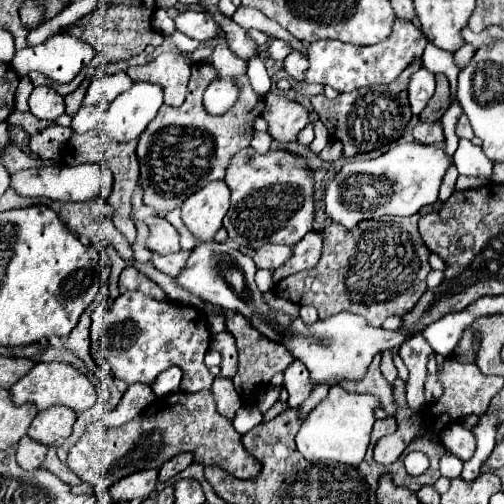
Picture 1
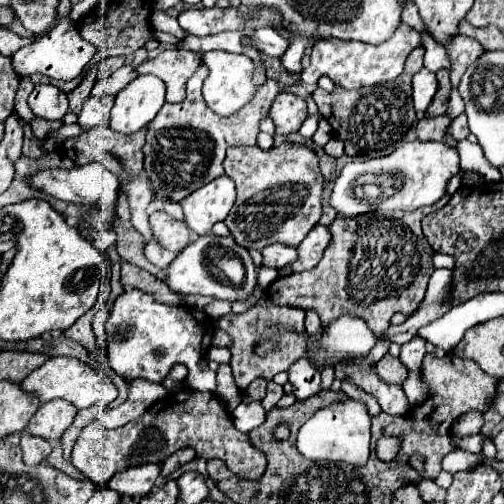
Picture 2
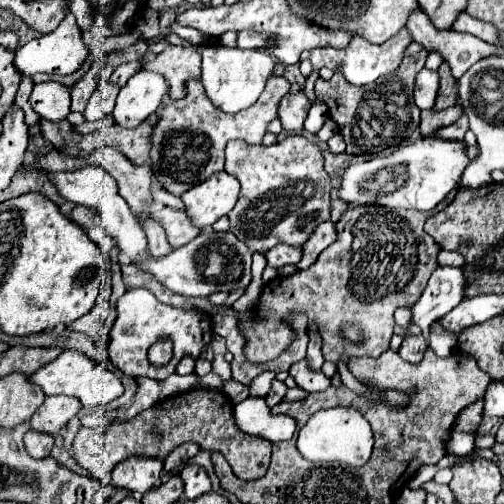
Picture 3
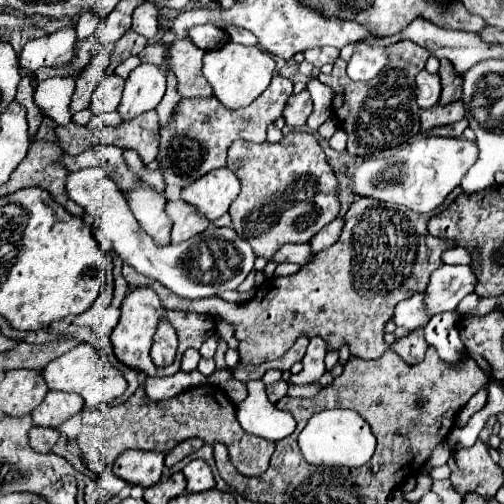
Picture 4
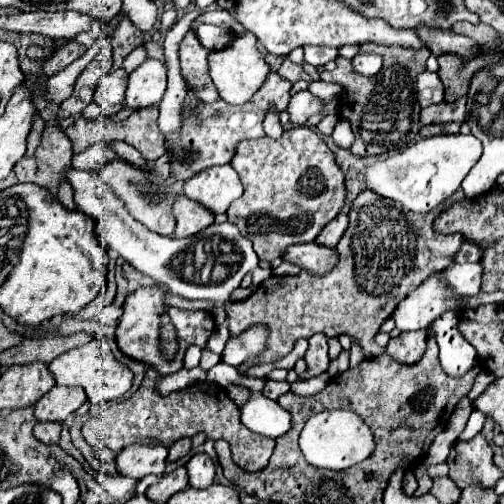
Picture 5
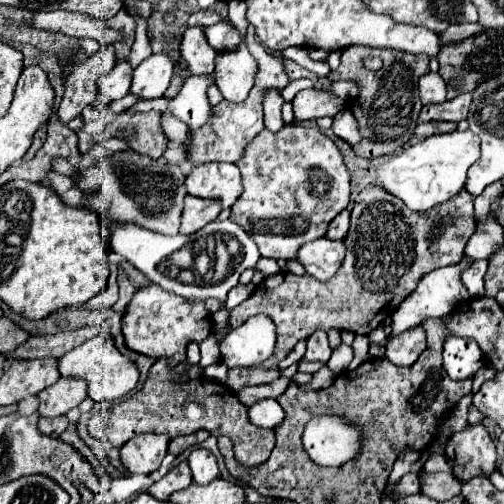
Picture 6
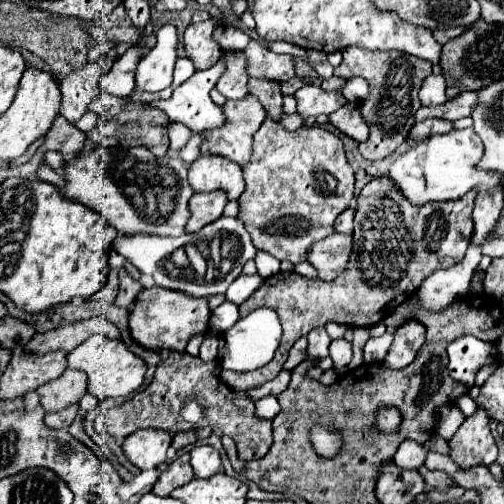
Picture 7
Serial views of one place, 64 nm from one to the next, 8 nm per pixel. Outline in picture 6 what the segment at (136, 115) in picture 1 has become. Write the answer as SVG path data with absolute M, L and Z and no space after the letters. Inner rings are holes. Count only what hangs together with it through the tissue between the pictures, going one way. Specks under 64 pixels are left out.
M152 54L132 72L130 92L142 100L162 98L170 86L174 64L166 54Z

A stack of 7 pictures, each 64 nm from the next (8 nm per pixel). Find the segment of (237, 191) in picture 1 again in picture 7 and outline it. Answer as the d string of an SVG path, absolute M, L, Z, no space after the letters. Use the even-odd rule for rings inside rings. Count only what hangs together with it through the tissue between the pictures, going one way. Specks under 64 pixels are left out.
M266 118L262 128L254 136L252 158L242 166L242 172L246 190L238 198L240 208L236 218L244 222L258 250L264 250L274 258L288 260L292 264L306 260L308 248L316 240L332 234L336 216L350 206L350 200L354 196L354 172L346 160L342 142L336 134L320 126L302 126L296 132L288 132L282 124Z

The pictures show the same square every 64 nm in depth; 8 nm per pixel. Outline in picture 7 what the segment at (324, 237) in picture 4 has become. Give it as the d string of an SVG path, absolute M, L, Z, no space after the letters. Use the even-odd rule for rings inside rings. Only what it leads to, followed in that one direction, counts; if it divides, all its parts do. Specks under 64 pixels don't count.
M354 208L344 210L344 212L336 218L334 232L340 232L340 234L350 234L350 232L352 232L352 216L354 216Z

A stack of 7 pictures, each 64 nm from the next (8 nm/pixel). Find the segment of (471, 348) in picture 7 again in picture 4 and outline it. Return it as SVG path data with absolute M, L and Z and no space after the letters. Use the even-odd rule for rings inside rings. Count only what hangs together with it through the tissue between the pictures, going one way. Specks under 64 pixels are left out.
M450 312L434 316L426 324L424 332L426 332L426 342L436 348L438 356L444 362L456 364L456 360L460 360L460 356L464 354L464 344L458 336L458 326L456 320L452 320Z

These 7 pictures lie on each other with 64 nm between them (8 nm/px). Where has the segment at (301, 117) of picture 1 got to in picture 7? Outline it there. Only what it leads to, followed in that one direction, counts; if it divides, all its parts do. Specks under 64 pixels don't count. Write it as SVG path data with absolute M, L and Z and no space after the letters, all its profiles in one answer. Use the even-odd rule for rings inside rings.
M304 86L294 94L298 106L296 112L306 120L318 114L332 114L346 104L346 98L340 92L324 92L320 86Z

